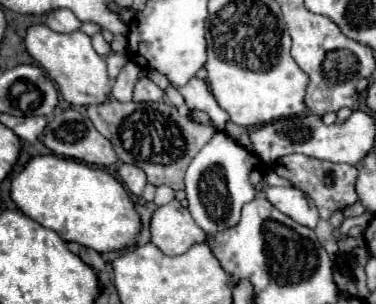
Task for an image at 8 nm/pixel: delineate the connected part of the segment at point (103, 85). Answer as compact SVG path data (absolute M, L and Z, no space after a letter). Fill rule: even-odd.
M32 24L26 30L24 44L28 54L48 72L48 76L58 84L62 96L72 106L90 106L100 104L108 98L110 80L106 74L106 62L92 48L90 36L82 30L70 34L58 34L50 30L46 24Z

